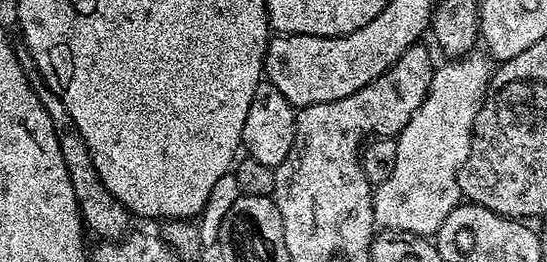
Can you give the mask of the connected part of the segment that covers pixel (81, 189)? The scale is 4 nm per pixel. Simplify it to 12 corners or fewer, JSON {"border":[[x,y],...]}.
{"border":[[30,51],[20,66],[54,123],[80,216],[100,239],[129,232],[130,214],[90,159],[82,131]]}

